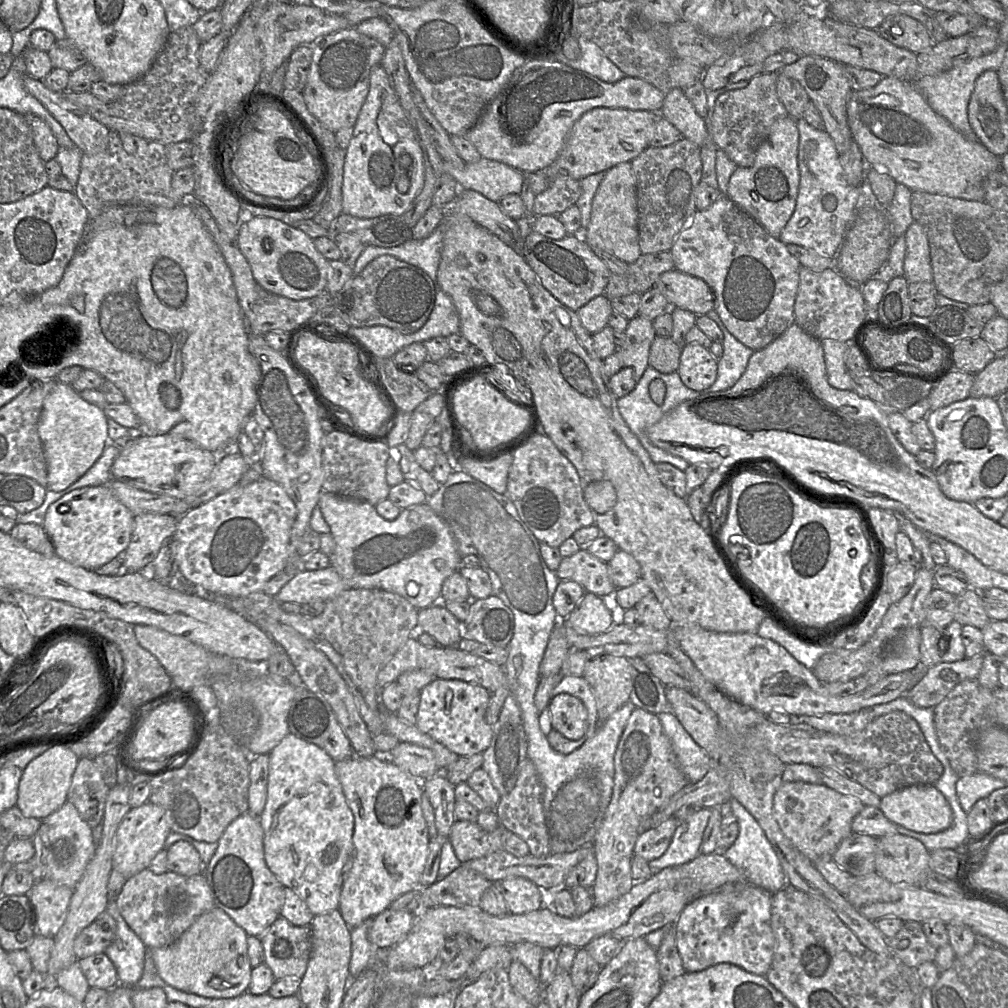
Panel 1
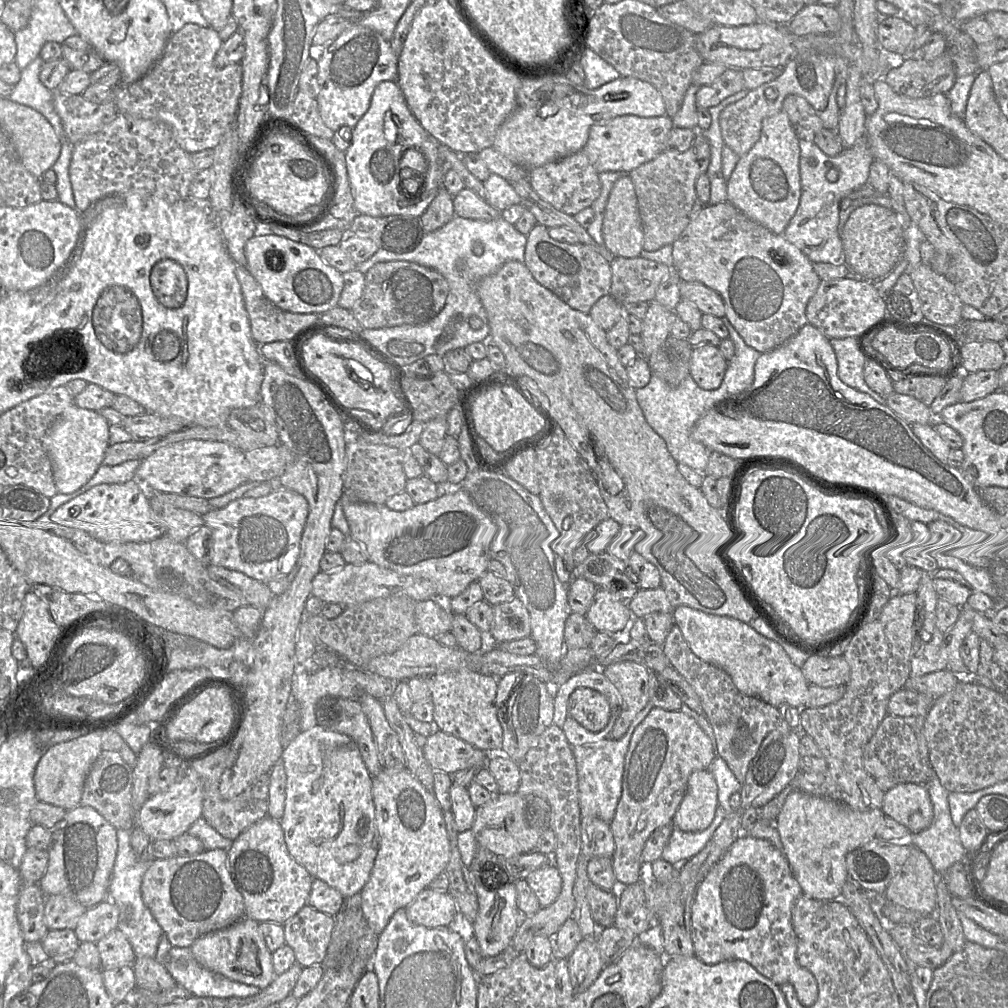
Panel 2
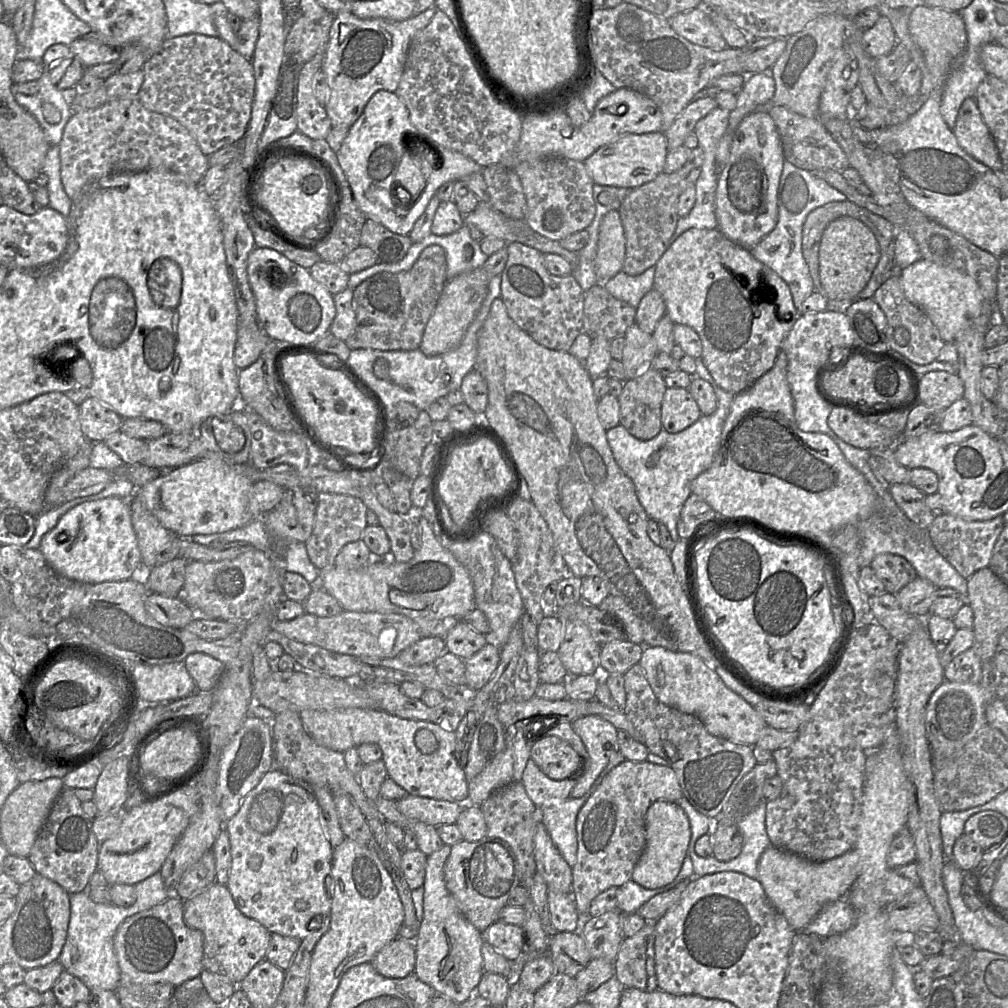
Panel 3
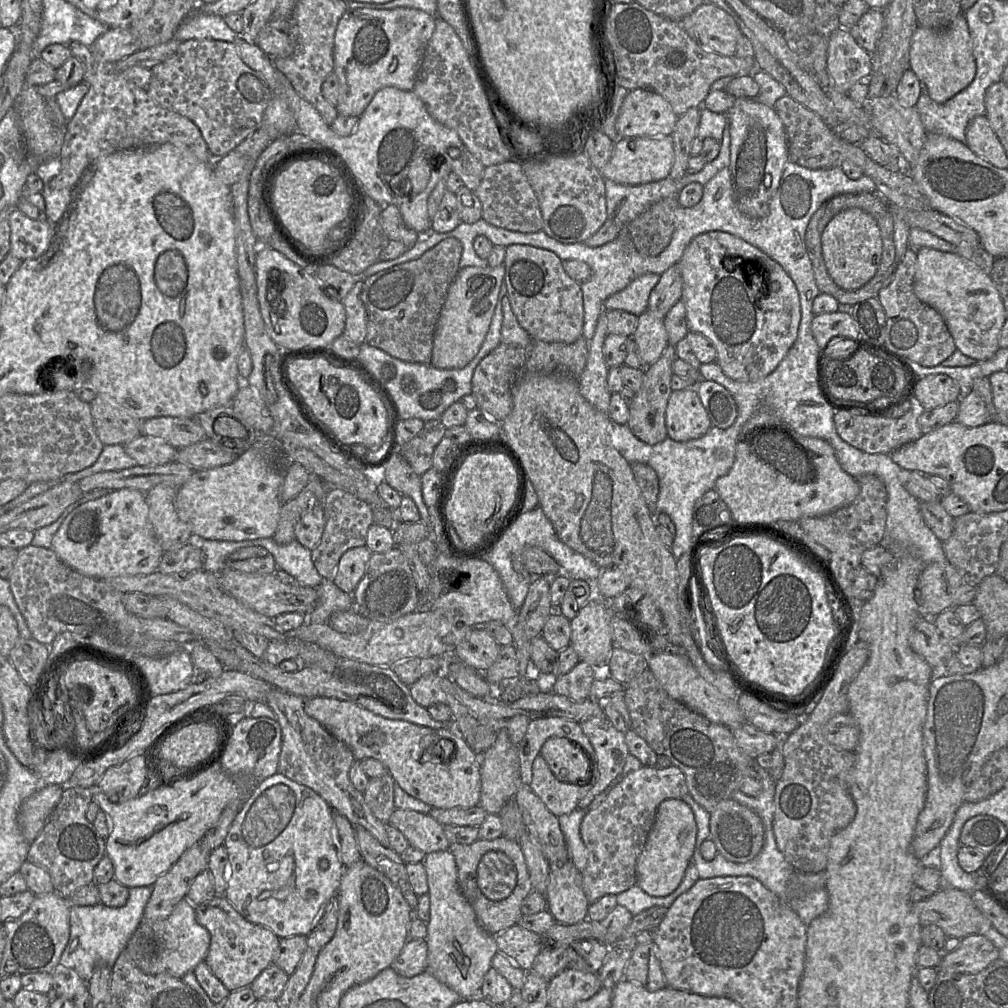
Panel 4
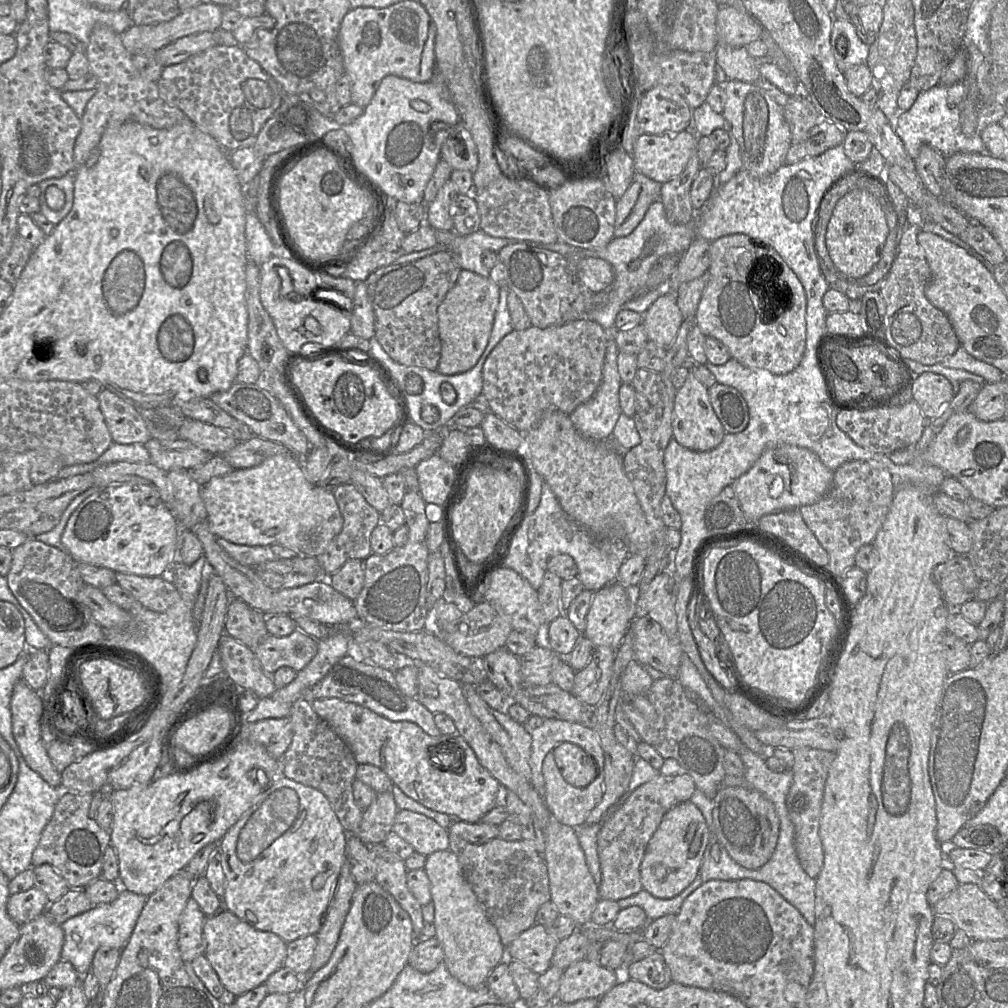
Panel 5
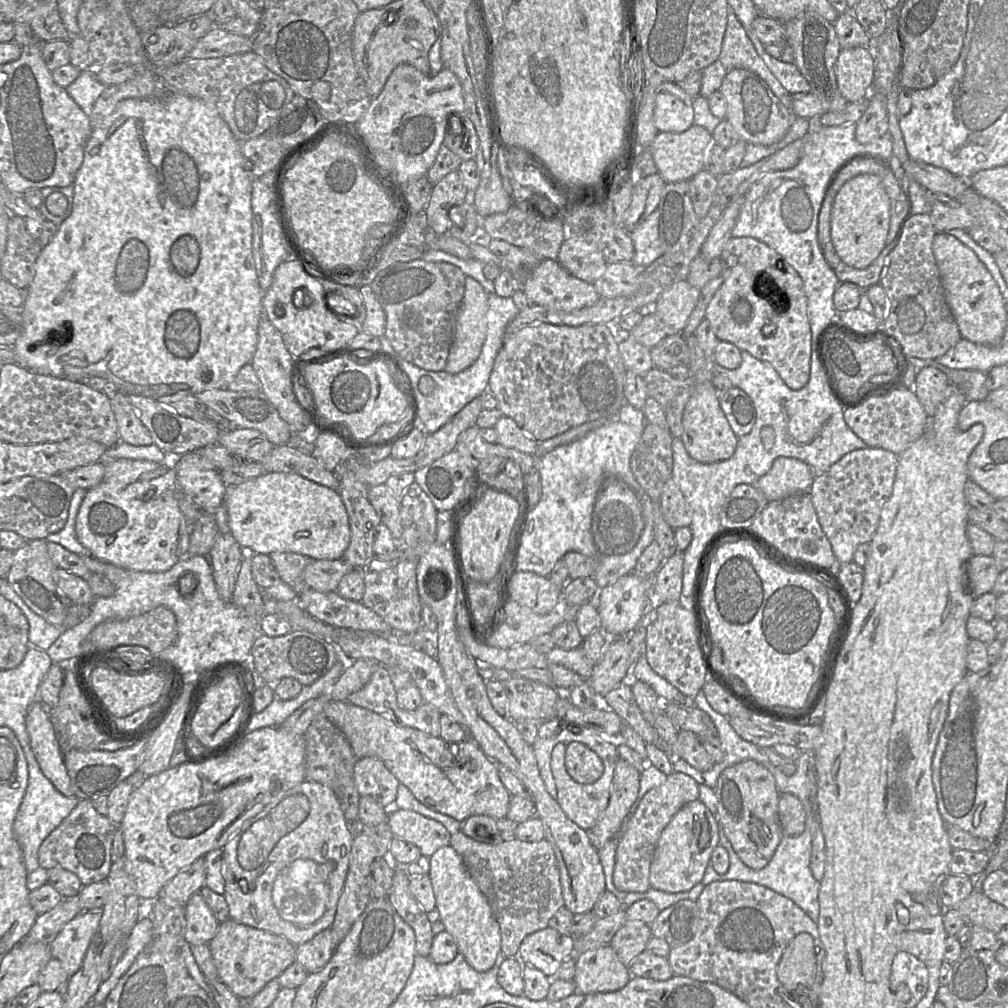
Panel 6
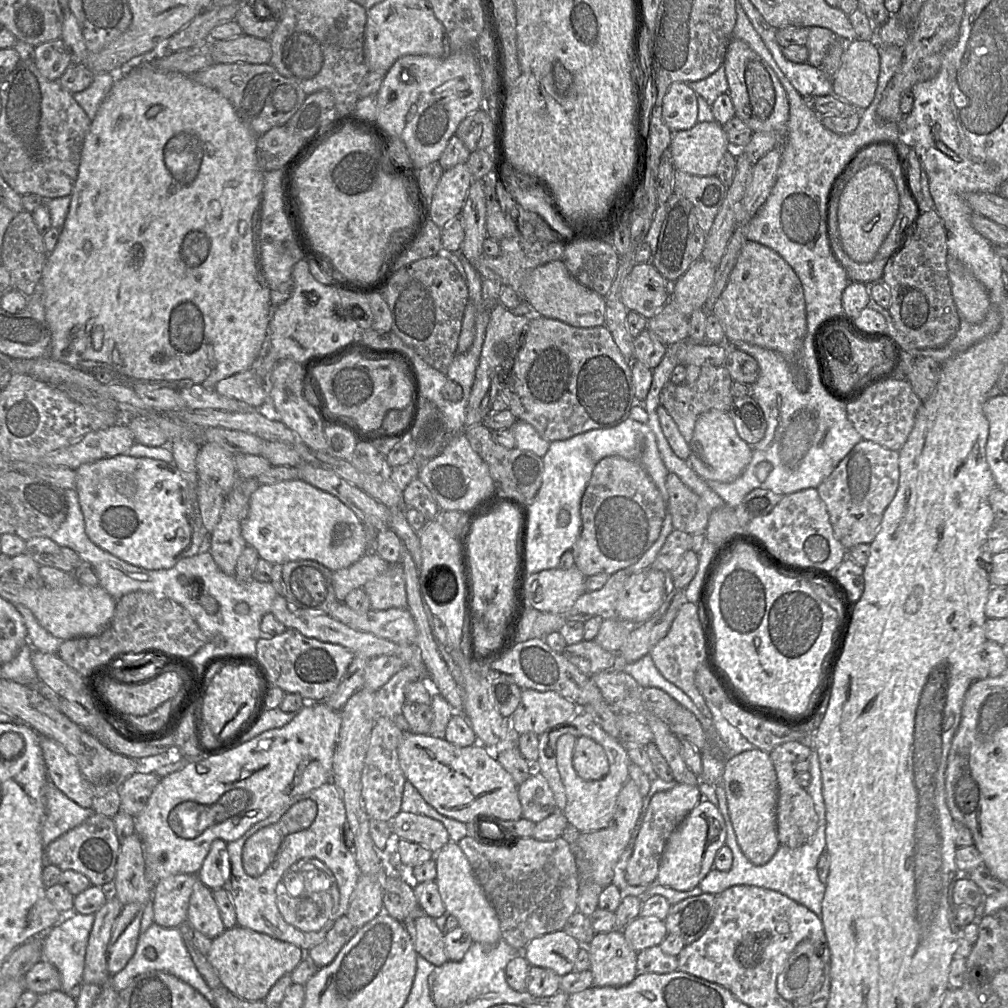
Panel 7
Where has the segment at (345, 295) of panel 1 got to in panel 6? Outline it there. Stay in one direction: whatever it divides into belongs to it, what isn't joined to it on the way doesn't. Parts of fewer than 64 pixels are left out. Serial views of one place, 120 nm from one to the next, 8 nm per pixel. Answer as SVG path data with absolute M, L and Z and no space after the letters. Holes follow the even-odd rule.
M415 259L381 271L370 287L386 316L384 336L397 360L403 359L424 370L443 371L455 333L455 318L464 296L465 275L447 262Z

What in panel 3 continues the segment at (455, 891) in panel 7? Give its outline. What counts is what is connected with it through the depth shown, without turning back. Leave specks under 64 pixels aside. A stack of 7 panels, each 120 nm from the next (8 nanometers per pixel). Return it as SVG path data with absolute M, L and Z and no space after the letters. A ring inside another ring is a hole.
M444 845L426 858L423 919L415 940L414 975L430 986L437 995L461 1004L475 995L484 973L481 948L485 942L480 933L462 914L444 880L444 865L451 846Z

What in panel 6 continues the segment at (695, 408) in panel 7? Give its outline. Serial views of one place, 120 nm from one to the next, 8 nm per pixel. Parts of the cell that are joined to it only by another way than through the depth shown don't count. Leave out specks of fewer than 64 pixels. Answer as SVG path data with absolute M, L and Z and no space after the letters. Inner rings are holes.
M655 367L643 375L643 378L648 397L660 404L672 436L680 439L683 431L682 416L695 389L694 379L689 377L686 380L677 380L669 372Z

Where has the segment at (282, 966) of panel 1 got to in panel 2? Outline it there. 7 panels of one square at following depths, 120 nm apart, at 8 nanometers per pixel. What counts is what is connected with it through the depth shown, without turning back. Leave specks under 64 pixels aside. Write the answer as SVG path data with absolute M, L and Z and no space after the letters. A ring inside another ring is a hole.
M306 905L283 925L285 944L295 955L296 964L302 968L318 965L324 957L334 927L334 917L327 916Z

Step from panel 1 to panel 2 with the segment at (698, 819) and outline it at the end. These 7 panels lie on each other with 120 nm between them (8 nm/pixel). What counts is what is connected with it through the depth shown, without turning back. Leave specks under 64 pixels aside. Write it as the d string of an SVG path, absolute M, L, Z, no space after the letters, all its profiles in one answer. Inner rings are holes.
M718 809L711 824L695 835L675 829L669 845L663 850L661 860L671 865L681 860L690 861L690 859L696 856L711 839L713 832L721 823L723 816L724 813L722 809Z

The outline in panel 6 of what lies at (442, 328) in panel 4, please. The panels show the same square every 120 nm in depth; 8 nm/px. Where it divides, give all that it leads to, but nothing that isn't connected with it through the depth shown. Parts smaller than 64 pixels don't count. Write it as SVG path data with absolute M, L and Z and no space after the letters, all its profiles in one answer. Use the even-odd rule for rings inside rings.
M465 277L465 291L455 318L455 333L444 371L457 374L479 357L487 330L488 293L474 278Z

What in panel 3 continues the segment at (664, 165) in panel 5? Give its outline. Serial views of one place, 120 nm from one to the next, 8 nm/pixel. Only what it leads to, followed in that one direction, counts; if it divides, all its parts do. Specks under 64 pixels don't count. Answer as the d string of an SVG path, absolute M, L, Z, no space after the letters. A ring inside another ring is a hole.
M662 132L624 133L598 148L583 162L594 184L632 189L655 179L663 172L667 153L668 142Z

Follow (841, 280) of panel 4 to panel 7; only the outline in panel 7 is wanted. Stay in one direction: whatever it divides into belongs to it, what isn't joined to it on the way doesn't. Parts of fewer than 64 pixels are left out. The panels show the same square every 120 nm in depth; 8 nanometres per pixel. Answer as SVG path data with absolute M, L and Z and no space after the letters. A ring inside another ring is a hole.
M879 164L866 166L850 178L838 197L838 227L843 250L855 262L873 261L898 214L899 193L891 173Z

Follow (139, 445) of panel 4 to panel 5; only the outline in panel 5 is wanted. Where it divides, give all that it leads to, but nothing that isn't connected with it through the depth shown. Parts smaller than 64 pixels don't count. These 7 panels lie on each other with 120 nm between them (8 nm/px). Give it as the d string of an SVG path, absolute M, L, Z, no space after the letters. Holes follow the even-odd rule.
M151 437L144 447L150 454L151 463L165 472L188 470L206 463L213 456L183 439L166 441Z

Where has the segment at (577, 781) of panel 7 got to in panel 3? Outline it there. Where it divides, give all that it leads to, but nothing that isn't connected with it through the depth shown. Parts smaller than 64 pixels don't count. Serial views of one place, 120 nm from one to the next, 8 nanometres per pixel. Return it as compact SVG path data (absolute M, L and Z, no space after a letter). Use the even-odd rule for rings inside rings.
M529 759L524 769L521 783L535 807L550 806L552 800L566 799L574 787L575 781L568 779L555 781L548 778Z

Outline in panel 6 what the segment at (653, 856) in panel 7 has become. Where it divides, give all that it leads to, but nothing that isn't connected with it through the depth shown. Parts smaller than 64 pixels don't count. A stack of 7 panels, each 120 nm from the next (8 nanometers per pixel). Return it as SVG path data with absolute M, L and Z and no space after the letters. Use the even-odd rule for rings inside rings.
M681 772L669 774L666 781L645 793L632 817L623 823L619 833L612 876L613 885L621 892L643 893L650 888L649 873L657 841L665 826L685 804L699 798L698 783Z

